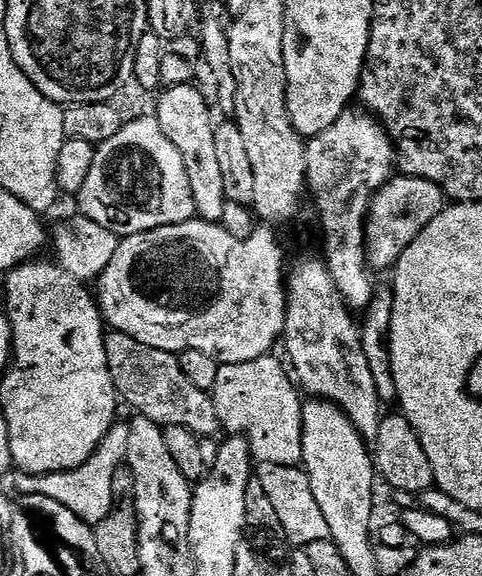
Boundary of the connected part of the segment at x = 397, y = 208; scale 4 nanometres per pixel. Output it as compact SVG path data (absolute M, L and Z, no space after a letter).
M405 175L391 181L377 198L376 212L368 225L369 264L375 270L397 266L404 250L447 208L447 195L436 183Z

